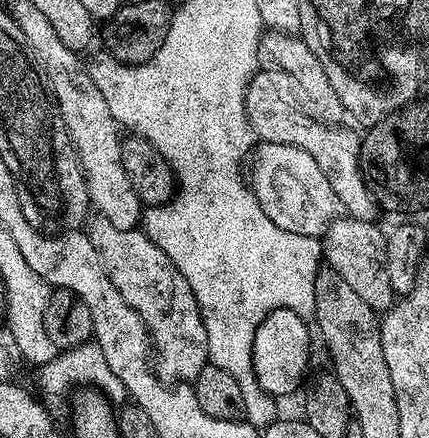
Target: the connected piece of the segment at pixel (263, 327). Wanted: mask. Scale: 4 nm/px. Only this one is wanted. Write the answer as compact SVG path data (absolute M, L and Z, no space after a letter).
M290 309L271 311L259 323L253 344L253 370L259 387L272 397L289 397L301 385L305 368L309 365L309 329L306 318L295 315Z

